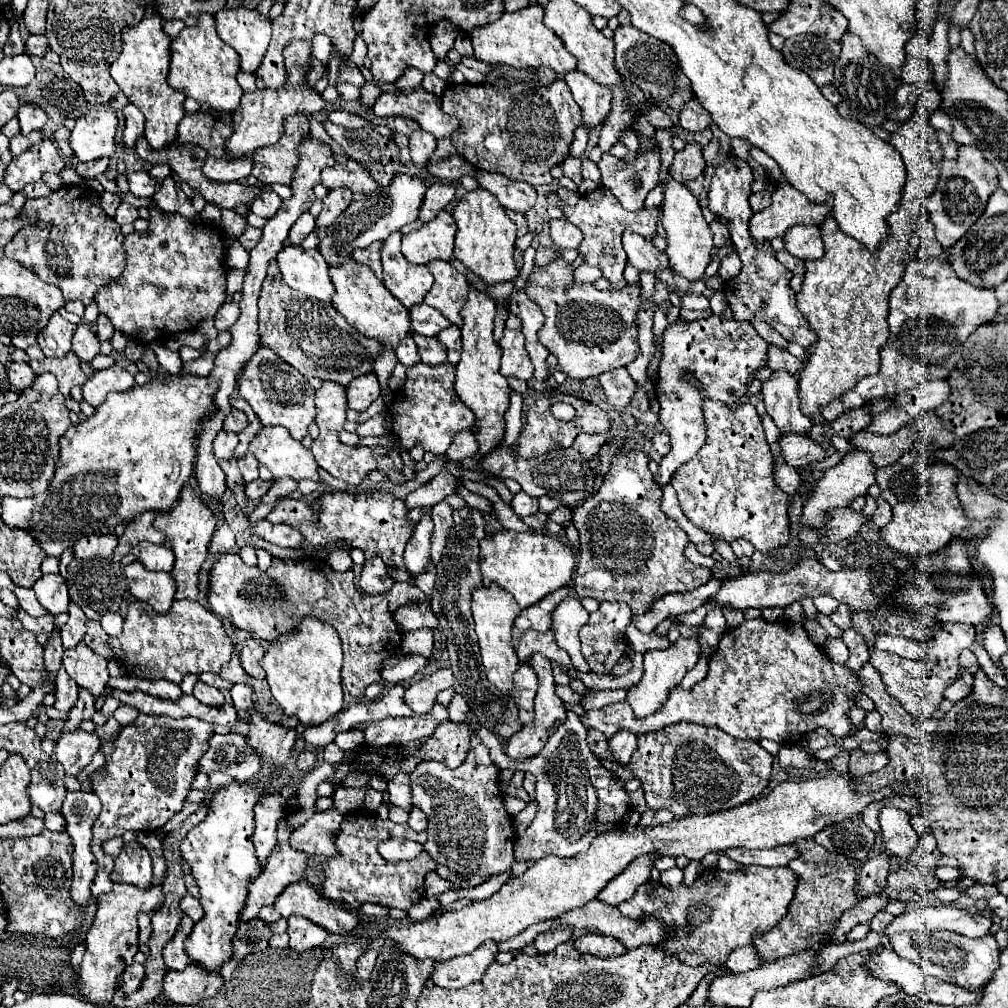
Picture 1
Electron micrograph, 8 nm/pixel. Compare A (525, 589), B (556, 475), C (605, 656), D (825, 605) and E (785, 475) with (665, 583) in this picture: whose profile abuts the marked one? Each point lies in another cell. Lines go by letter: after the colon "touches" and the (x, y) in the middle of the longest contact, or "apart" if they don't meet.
A: touches (575, 567)
B: touches (583, 500)
C: touches (620, 601)
D: apart
E: apart

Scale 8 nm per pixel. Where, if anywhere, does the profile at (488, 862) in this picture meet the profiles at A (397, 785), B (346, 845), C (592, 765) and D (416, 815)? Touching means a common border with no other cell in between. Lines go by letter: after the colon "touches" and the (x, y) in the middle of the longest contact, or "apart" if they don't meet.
A: touches (411, 791)
B: touches (430, 856)
C: touches (490, 757)
D: touches (424, 814)

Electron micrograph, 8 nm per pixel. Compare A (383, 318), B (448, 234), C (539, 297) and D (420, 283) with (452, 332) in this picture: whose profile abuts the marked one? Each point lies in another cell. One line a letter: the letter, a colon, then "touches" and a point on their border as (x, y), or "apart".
A: apart
B: apart
C: apart
D: apart

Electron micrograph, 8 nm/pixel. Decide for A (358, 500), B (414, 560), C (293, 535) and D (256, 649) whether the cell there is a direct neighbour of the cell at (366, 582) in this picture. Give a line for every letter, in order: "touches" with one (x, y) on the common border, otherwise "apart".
A: touches (384, 564)
B: apart
C: apart
D: apart

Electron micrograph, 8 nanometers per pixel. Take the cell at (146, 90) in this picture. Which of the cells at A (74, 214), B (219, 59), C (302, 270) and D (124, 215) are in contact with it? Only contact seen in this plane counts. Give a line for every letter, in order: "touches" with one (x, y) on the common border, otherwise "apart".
A: apart
B: touches (168, 73)
C: apart
D: apart

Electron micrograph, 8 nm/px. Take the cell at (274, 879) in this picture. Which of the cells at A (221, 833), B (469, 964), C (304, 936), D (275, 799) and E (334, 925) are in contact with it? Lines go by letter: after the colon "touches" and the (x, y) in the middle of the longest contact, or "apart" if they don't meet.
A: touches (248, 893)
B: apart
C: apart
D: touches (277, 837)
E: touches (285, 888)

